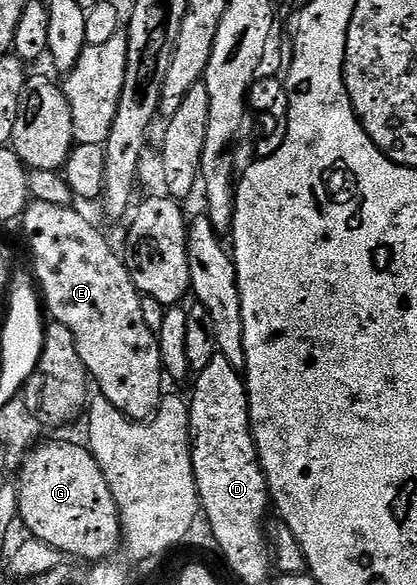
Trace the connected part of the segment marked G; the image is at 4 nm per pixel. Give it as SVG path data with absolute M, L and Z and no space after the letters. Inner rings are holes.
M40 442L34 449L27 451L22 460L23 468L19 471L17 482L19 485L19 518L25 521L32 531L34 538L45 541L45 545L53 545L53 549L62 551L64 556L71 557L76 555L79 559L89 559L87 561L98 561L107 559L114 555L120 548L120 524L119 507L114 501L113 493L110 492L109 485L106 483L106 477L102 475L98 462L86 446L78 447L75 443L43 443Z

